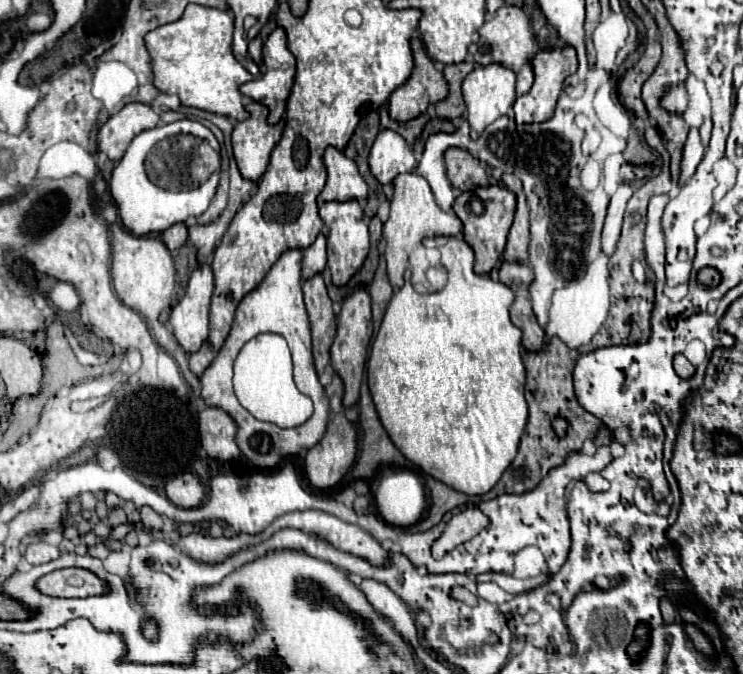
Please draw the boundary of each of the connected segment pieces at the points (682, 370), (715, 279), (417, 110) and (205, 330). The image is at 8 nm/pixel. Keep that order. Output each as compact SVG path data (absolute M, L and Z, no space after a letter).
M677 354L677 356L675 356L673 366L675 366L675 372L677 372L681 378L685 378L685 380L695 374L695 370L691 370L691 362L689 362L683 354Z
M703 268L699 272L697 280L699 280L699 284L705 284L705 286L717 286L721 282L721 274L715 268Z
M419 34L411 38L415 68L405 84L401 84L389 98L389 112L395 120L411 120L427 110L429 104L443 100L449 92L443 74L427 56Z
M199 264L189 278L185 296L171 310L169 322L185 352L197 352L209 334L209 302L213 294L211 266Z

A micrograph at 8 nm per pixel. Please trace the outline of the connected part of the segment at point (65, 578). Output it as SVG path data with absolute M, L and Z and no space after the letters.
M65 568L45 574L39 578L37 588L43 594L59 598L87 598L109 592L107 582L85 568Z

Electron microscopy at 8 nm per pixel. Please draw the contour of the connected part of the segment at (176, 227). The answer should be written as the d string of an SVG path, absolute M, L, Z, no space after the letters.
M173 224L171 228L167 228L163 232L163 242L169 250L175 250L175 248L181 248L187 240L187 226L185 224Z

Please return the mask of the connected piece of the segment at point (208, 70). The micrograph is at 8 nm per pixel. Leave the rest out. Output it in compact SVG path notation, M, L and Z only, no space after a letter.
M187 4L183 16L171 24L163 24L145 36L151 56L153 84L157 90L177 94L183 106L229 116L237 122L247 118L239 86L253 76L243 68L231 52L233 14L229 10Z

